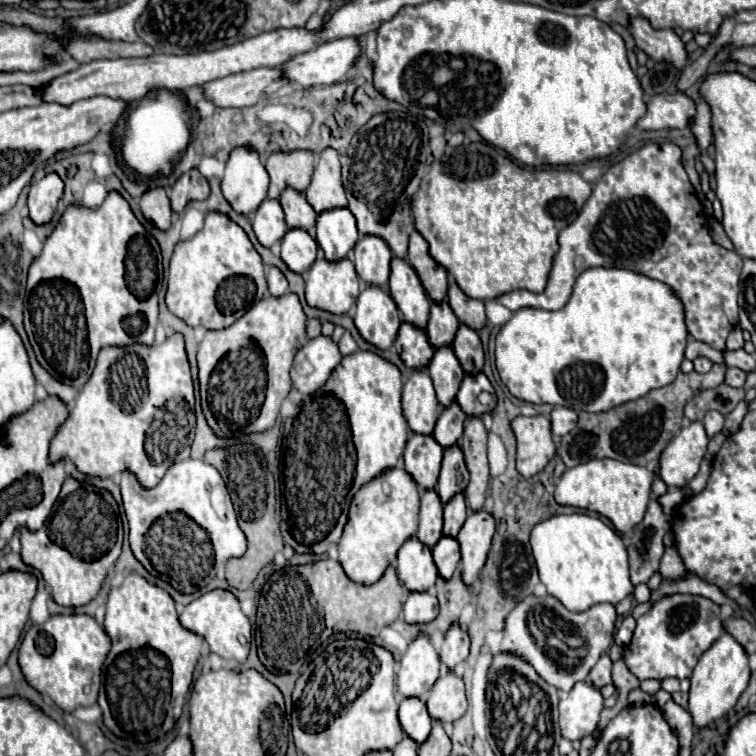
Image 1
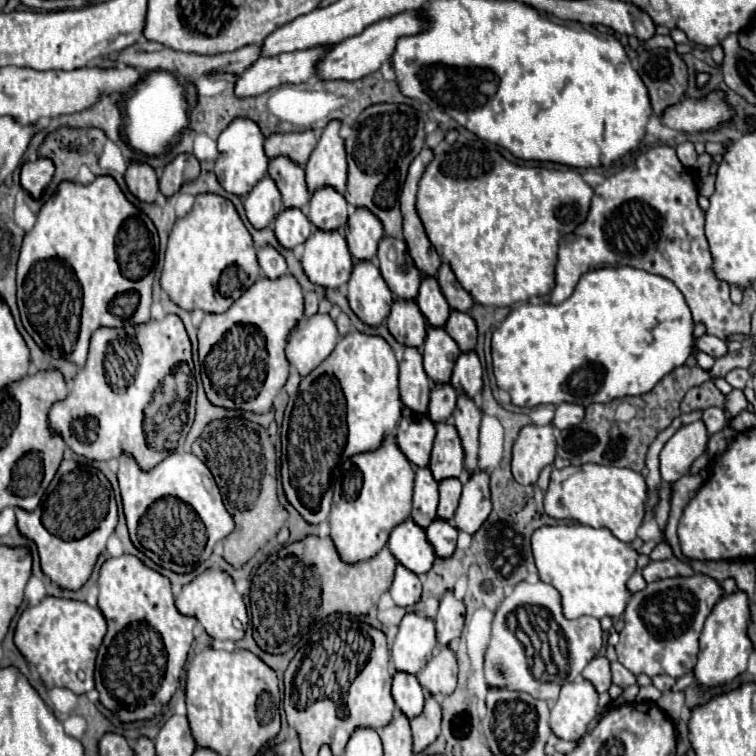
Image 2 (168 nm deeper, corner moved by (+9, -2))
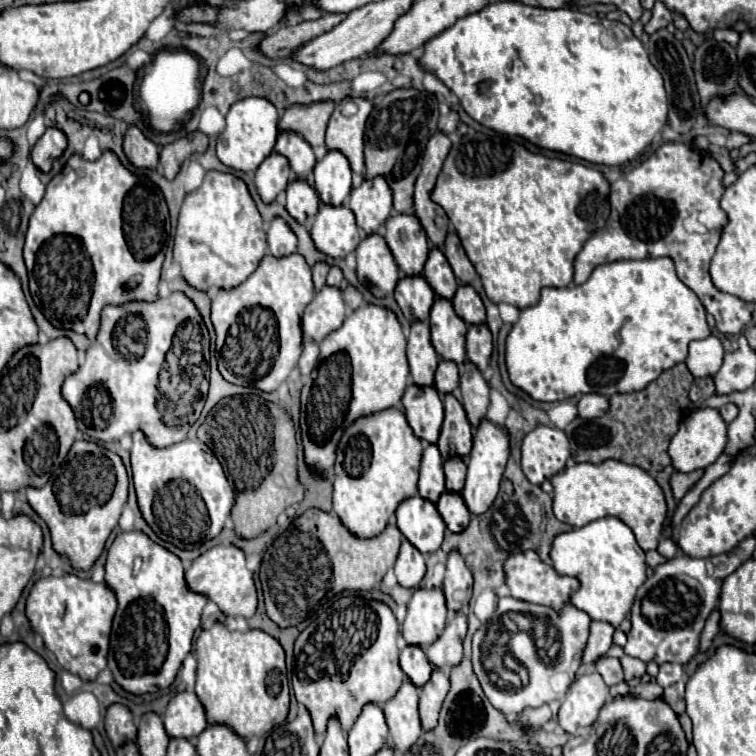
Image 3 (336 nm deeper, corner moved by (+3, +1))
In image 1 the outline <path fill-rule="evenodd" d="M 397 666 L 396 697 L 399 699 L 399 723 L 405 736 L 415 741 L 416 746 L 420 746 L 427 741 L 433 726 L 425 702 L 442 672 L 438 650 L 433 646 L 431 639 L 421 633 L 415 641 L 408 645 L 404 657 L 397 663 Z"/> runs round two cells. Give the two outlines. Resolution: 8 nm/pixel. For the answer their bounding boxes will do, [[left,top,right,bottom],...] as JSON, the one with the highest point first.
[[396,633,442,702],[398,697,433,746]]

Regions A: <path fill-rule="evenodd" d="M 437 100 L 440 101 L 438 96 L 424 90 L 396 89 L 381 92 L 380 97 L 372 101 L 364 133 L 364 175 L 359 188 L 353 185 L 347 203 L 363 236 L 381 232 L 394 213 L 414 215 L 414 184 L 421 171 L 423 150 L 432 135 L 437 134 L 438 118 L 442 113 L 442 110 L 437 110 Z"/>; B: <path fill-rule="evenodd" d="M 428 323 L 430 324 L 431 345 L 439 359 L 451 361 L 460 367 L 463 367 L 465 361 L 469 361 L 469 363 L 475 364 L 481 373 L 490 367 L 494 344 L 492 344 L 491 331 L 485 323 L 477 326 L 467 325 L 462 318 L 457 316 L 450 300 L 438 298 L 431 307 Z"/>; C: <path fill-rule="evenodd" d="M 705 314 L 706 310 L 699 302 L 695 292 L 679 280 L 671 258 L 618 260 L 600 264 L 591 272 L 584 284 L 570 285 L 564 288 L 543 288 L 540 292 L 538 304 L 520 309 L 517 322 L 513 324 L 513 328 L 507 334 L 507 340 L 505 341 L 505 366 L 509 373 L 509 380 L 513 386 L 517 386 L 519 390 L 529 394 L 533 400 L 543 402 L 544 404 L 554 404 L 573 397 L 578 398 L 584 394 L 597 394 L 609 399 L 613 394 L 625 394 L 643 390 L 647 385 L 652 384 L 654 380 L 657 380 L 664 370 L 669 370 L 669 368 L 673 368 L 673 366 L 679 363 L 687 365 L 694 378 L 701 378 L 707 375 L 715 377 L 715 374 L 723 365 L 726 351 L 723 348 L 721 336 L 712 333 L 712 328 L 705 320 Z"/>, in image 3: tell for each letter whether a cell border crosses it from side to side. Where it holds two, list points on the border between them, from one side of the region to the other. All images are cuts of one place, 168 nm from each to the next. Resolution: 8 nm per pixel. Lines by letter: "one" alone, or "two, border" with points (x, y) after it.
A: two, border (362, 180), (371, 179), (379, 175), (388, 184), (394, 212)
B: two, border (469, 325), (464, 342), (466, 360)
C: two, border (712, 334), (702, 339), (693, 340), (688, 345), (685, 362)

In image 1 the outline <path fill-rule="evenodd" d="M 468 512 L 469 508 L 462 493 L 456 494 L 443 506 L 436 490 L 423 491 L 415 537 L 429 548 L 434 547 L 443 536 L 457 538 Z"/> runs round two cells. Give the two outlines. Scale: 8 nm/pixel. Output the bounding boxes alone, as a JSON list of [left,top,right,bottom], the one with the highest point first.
[[415,490,443,548],[443,494,469,538]]

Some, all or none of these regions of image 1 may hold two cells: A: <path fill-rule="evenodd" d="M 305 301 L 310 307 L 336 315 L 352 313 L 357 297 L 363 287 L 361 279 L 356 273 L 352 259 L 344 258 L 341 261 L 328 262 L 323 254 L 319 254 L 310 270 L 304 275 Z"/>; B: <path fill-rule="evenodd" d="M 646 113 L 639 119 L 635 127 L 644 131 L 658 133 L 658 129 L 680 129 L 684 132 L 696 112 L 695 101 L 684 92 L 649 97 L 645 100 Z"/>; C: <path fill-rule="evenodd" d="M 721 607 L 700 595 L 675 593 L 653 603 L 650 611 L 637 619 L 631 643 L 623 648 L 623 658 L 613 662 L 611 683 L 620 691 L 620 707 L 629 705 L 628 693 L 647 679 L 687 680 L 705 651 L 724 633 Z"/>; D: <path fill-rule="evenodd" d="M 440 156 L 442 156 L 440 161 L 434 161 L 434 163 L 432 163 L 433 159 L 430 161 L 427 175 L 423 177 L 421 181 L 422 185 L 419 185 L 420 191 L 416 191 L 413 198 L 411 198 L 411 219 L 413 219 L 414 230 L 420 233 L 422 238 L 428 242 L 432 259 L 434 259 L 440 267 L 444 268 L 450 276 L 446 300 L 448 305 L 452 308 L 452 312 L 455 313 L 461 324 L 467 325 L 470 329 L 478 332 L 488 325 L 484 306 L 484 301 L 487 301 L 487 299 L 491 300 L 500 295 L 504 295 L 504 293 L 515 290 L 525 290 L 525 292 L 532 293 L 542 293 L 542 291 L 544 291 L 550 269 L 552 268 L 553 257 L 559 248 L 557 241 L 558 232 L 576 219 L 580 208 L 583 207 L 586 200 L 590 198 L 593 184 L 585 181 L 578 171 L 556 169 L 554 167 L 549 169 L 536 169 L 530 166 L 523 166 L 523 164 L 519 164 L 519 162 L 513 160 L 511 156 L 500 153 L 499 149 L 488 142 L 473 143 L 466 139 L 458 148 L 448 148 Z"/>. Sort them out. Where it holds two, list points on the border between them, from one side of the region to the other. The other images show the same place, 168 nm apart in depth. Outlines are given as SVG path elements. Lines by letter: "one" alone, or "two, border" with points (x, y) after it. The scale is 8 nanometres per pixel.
A: one
B: one
C: two, border (623, 658), (622, 660), (627, 667), (641, 681)
D: two, border (450, 279), (467, 296), (479, 298), (483, 302)

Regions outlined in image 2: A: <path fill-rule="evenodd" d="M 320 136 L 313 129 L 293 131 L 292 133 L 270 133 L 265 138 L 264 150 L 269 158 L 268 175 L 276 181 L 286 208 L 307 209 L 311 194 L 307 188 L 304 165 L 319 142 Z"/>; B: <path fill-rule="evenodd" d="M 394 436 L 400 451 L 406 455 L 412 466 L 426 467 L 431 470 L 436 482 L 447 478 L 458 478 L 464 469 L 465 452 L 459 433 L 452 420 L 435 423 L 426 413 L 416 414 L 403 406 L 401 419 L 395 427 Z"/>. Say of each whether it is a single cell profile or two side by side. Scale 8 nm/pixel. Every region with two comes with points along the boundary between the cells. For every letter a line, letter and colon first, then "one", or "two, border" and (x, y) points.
A: two, border (269, 158), (278, 154), (284, 154), (303, 165)
B: two, border (436, 423), (432, 444), (428, 465)

